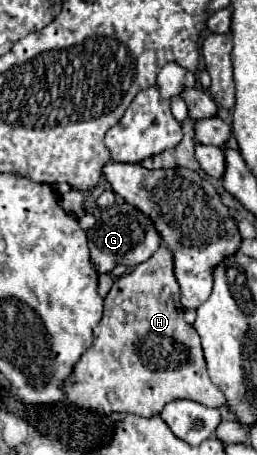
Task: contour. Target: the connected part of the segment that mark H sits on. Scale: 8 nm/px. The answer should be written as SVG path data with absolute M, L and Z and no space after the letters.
M161 245L151 259L137 265L131 273L115 281L115 285L105 297L103 319L93 331L93 345L79 357L71 375L63 381L61 389L65 391L65 399L73 405L83 409L95 409L105 415L133 413L139 417L155 417L163 411L169 401L175 399L191 399L207 407L225 405L223 393L211 383L207 375L201 339L197 331L183 319L183 307L179 303L179 285L173 275L171 251Z

